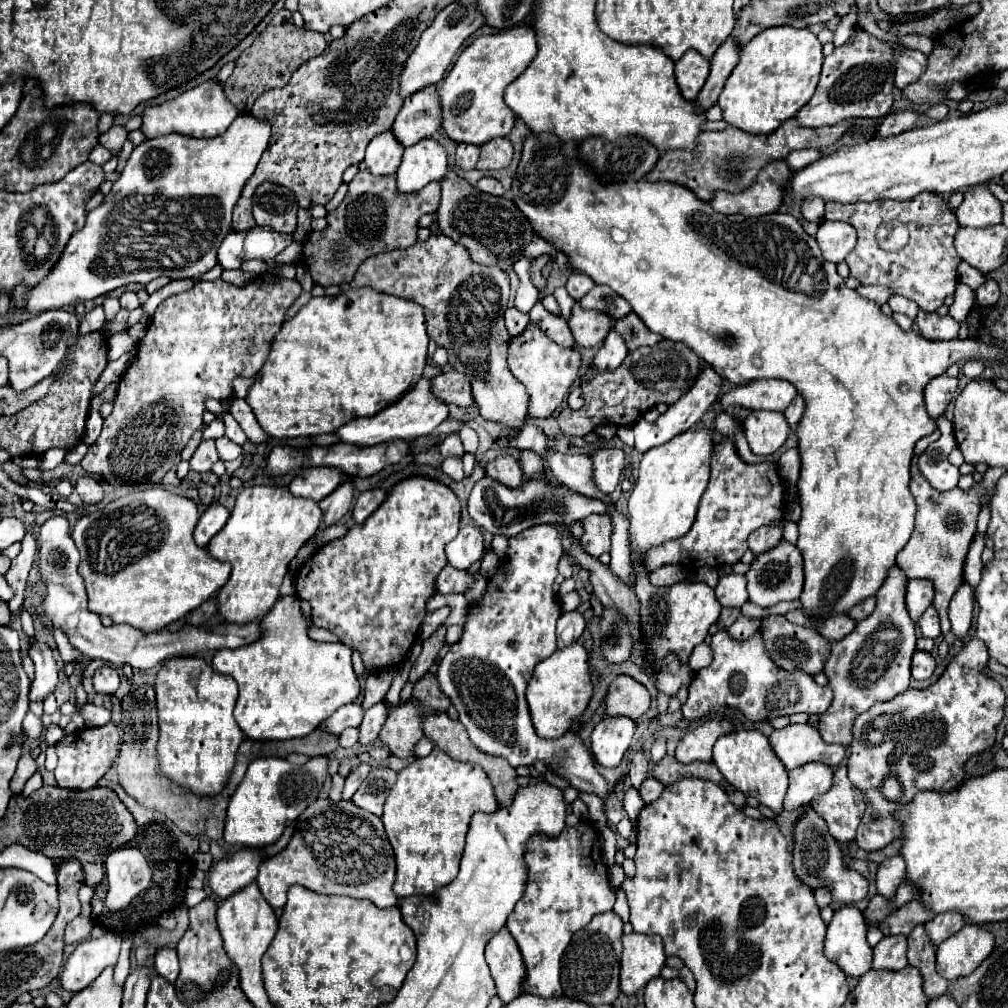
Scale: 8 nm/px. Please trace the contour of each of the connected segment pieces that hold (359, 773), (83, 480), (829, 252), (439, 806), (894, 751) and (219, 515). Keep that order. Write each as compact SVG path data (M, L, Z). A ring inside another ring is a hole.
M361 762L347 778L345 778L345 790L343 790L343 800L351 800L351 796L357 792L359 784L363 782L363 778L369 774L371 770L371 764L365 764Z
M81 476L75 482L75 492L81 496L87 504L97 504L103 498L103 490L99 486L99 480L95 476Z
M821 222L815 238L823 256L835 264L843 262L857 244L857 232L845 222Z
M433 750L429 756L417 758L413 764L403 768L397 776L395 786L387 796L385 812L381 816L397 862L397 874L393 884L393 892L397 894L397 898L403 900L409 896L421 896L421 894L427 896L453 882L459 872L459 860L465 846L465 832L471 816L475 812L495 812L495 810L497 810L497 800L493 787L478 765L457 762L441 750Z
M973 638L935 684L925 690L905 690L893 700L879 702L857 716L847 768L849 780L863 792L867 806L855 836L859 848L879 850L899 838L897 824L889 816L895 808L909 804L921 790L943 792L959 786L965 762L995 744L995 726L1003 718L1005 694L995 680L983 674L987 660L987 646ZM889 776L897 778L903 790L897 802L875 798L881 796L881 786Z
M211 504L199 518L197 526L195 526L195 544L197 546L207 546L209 540L227 524L229 520L229 510L223 506L223 504Z

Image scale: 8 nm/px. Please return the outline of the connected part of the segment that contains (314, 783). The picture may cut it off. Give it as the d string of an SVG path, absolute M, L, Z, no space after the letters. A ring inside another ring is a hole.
M313 756L307 764L295 766L283 758L257 758L249 764L247 774L231 796L223 838L227 844L269 846L275 844L283 830L319 798L319 790L329 778L329 756Z

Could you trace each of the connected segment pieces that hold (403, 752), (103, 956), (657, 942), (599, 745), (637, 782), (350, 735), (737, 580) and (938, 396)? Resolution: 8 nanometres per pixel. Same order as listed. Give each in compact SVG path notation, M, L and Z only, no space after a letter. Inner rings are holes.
M409 704L397 706L389 714L379 738L391 748L391 752L395 756L409 758L413 754L411 748L415 746L415 742L423 738L417 710L413 706L409 706Z
M107 932L97 940L81 942L65 962L61 972L61 986L69 992L79 992L87 988L105 966L115 966L119 960L121 936Z
M627 934L623 936L623 954L621 954L621 990L631 996L637 990L645 988L649 980L661 976L665 968L665 948L661 938Z
M605 716L591 734L591 750L605 768L619 766L623 754L631 746L635 722L627 716Z
M637 752L635 758L629 764L629 780L631 780L631 786L633 788L637 788L637 790L641 788L643 780L647 778L647 770L649 770L649 762L647 762L645 754L643 752Z
M349 728L339 736L339 742L343 748L353 748L357 744L357 738L359 738L359 728Z
M727 574L719 580L715 586L715 596L723 606L739 608L747 602L747 590L745 590L745 576L741 574Z
M947 374L933 378L925 386L925 408L933 420L945 414L945 408L951 402L955 390L957 390L957 378L951 378Z

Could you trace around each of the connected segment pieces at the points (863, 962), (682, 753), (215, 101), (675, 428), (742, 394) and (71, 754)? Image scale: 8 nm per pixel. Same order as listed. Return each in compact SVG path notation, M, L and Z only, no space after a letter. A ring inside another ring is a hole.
M853 906L839 908L827 926L823 952L847 976L859 978L871 970L873 962L873 948L869 946L865 934L867 928L863 914Z
M707 720L695 730L687 732L685 738L677 746L675 758L681 764L691 764L691 762L711 762L711 750L713 744L733 732L733 724L727 720Z
M207 80L191 90L185 90L173 100L167 100L157 106L145 106L141 114L141 132L147 138L157 138L163 134L185 134L195 138L215 138L229 128L229 124L237 118L237 108L225 98L225 90L217 80Z
M709 364L701 366L701 374L697 376L697 382L693 382L693 386L685 392L685 396L681 396L675 404L671 404L669 410L667 410L665 414L661 414L657 422L649 424L649 422L645 422L643 418L639 418L639 422L633 424L635 450L643 454L643 452L647 452L649 448L655 448L655 446L661 446L661 444L669 442L669 440L675 438L677 434L687 432L687 430L709 410L709 406L717 400L717 396L719 396L719 392L721 392L721 384L723 384L723 378L721 378Z
M753 380L747 386L735 388L721 398L721 406L739 404L749 410L779 410L783 412L789 402L797 396L797 390L791 382L785 380Z
M113 722L105 726L81 728L81 730L75 730L73 734L65 734L55 746L59 756L59 764L55 768L57 784L71 790L89 790L97 786L97 780L111 768L113 760L117 758L119 744L121 744L121 736Z

